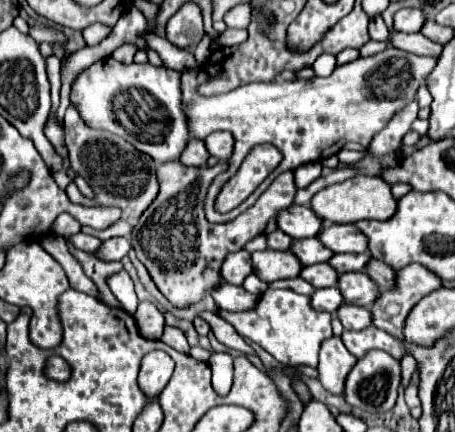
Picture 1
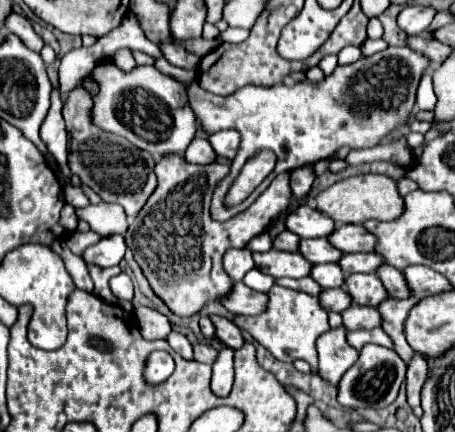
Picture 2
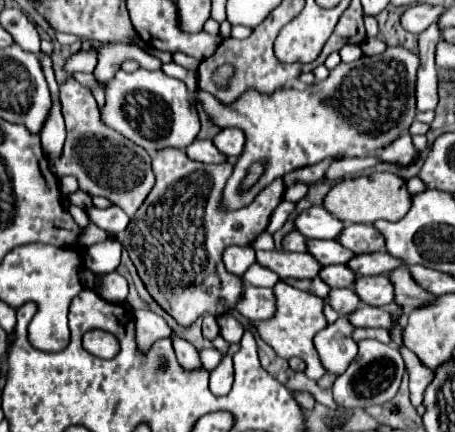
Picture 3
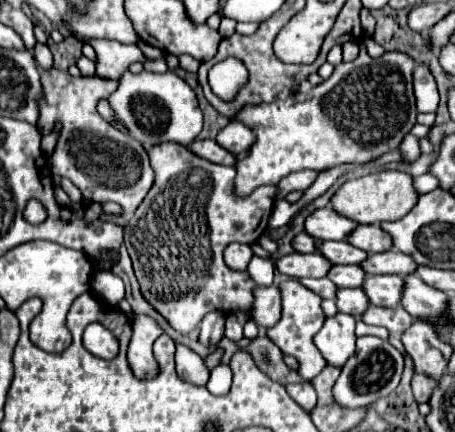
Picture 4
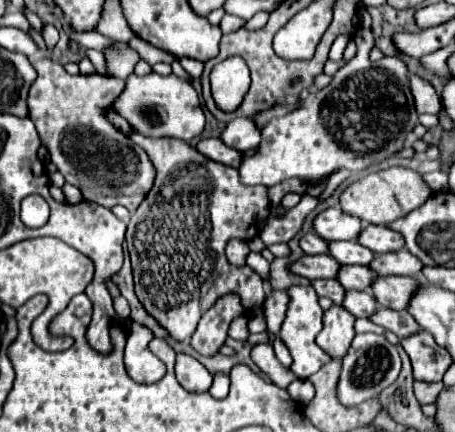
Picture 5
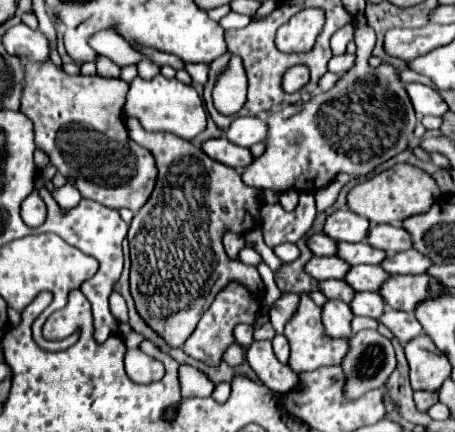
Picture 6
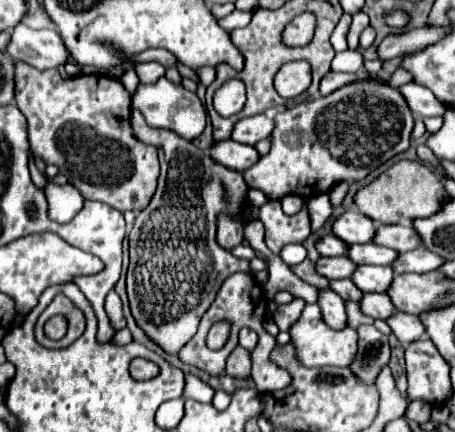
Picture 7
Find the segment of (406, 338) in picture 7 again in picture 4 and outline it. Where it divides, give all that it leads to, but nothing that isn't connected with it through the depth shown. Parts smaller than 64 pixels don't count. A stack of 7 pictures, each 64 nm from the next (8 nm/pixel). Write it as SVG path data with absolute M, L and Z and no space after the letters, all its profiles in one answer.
M370 306L368 312L362 316L362 320L366 324L374 324L374 326L384 326L388 328L390 334L402 334L412 326L412 316L408 312L404 312L404 308L376 308Z

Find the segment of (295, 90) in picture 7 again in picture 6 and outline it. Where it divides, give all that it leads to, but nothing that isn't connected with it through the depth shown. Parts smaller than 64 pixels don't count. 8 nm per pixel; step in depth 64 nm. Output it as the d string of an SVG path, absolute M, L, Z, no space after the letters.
M292 66L282 76L282 90L286 94L294 94L302 90L310 80L310 72L306 66Z

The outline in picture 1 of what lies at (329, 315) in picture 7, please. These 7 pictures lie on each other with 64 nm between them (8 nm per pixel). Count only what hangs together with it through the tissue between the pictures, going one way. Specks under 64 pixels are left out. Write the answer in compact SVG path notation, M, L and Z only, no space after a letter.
M330 336L322 342L318 378L326 390L342 394L344 376L348 376L348 368L352 368L352 364L356 364L356 356L348 352L340 336Z

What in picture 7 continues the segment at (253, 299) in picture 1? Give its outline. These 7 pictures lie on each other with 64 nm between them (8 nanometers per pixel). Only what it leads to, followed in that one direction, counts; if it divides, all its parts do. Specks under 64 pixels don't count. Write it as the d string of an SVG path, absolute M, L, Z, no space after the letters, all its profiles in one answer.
M294 298L294 302L278 306L278 310L274 312L274 320L276 320L278 328L280 330L290 330L298 322L304 306L306 306L306 302L302 298Z

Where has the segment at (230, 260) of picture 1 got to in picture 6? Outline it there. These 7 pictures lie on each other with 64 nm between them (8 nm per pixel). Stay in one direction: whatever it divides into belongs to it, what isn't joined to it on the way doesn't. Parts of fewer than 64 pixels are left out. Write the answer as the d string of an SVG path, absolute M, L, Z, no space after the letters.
M224 232L224 236L222 236L222 244L224 244L224 250L228 252L228 256L230 256L232 260L236 260L240 248L246 246L244 238L242 238L240 234L236 234L236 232Z

